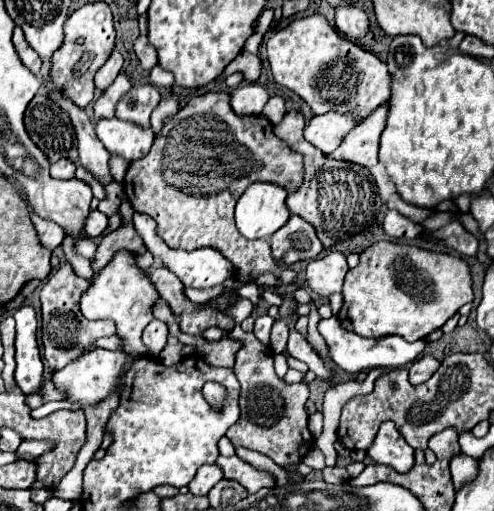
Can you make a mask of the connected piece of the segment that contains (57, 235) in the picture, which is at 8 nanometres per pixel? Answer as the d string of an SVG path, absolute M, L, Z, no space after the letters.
M35 213L31 215L31 221L33 221L33 225L35 225L37 233L39 233L39 241L41 241L41 245L43 245L45 249L53 251L53 249L57 249L57 247L61 245L65 233L63 233L63 229L61 229L57 223L45 221L45 219L41 219L41 217L35 215Z

